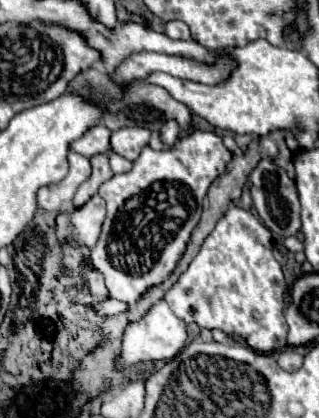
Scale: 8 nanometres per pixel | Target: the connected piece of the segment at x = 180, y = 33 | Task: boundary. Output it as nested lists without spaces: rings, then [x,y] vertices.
[[[170,20],[170,22],[166,24],[166,34],[168,34],[170,38],[174,38],[174,40],[190,40],[190,30],[188,30],[188,26],[186,26],[184,22],[180,22],[180,20]]]

